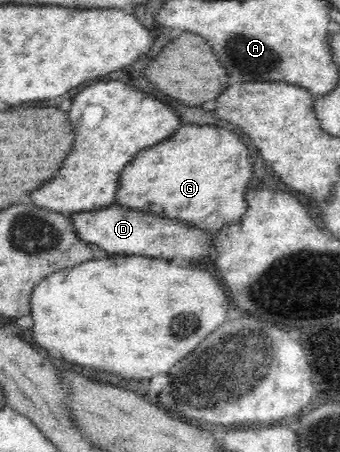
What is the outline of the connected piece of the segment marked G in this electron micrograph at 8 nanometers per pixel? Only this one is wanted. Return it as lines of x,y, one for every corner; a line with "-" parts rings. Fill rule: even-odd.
202,125
202,127
180,127
176,135
166,139
160,145
154,145
142,151
122,173
122,187
118,193
118,203
124,207
152,211
164,217
178,217
190,221
196,227
204,229
221,229
235,224
245,214
246,185
252,180
252,163
248,157
248,147
240,141
232,129
224,129
218,125

